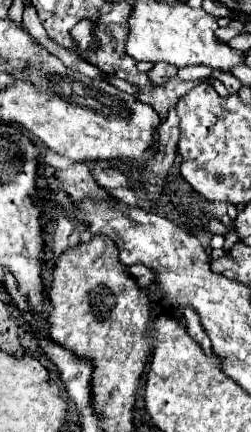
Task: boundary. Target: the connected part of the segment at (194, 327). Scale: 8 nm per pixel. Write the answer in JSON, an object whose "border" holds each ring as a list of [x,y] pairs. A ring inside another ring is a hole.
{"border":[[[184,309],[184,321],[186,321],[186,331],[188,335],[198,341],[204,349],[204,353],[210,357],[211,356],[211,341],[206,335],[200,321],[196,319],[196,313],[192,313],[192,309]]]}

